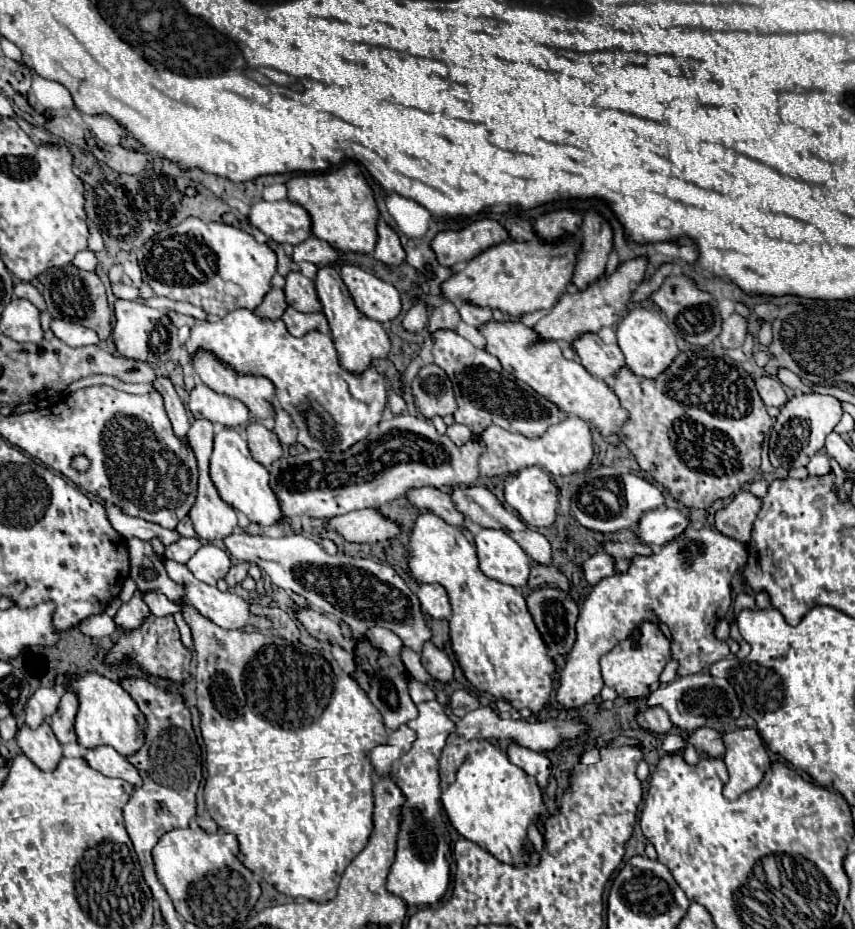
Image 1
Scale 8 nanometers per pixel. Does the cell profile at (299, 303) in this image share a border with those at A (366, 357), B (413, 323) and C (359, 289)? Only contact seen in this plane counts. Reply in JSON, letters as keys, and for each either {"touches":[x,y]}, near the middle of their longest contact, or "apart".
{"A":{"touches":[317,296]},"B":"apart","C":"apart"}

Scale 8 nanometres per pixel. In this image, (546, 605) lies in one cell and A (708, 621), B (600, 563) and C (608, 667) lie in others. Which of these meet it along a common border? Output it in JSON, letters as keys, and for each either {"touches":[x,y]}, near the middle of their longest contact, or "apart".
{"A":{"touches":[575,629]},"B":"apart","C":"apart"}

